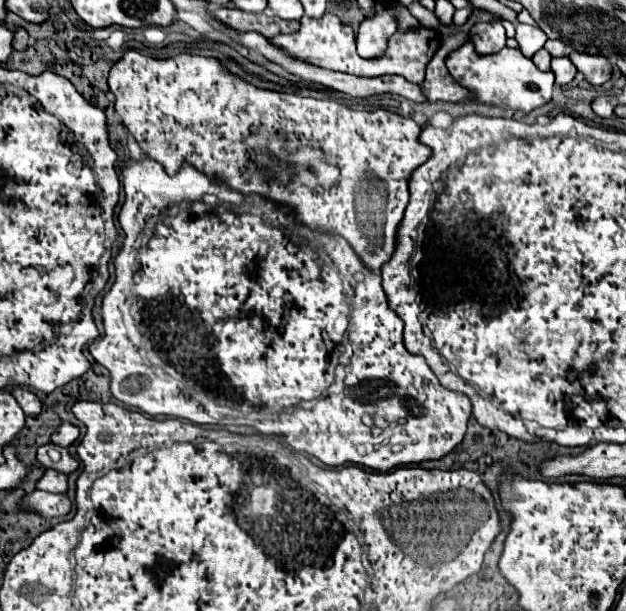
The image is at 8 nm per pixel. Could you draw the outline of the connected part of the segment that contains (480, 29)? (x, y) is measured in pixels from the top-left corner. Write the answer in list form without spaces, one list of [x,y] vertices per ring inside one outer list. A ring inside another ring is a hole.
[[[476,23],[470,33],[478,53],[496,53],[506,45],[506,31],[500,23]]]

